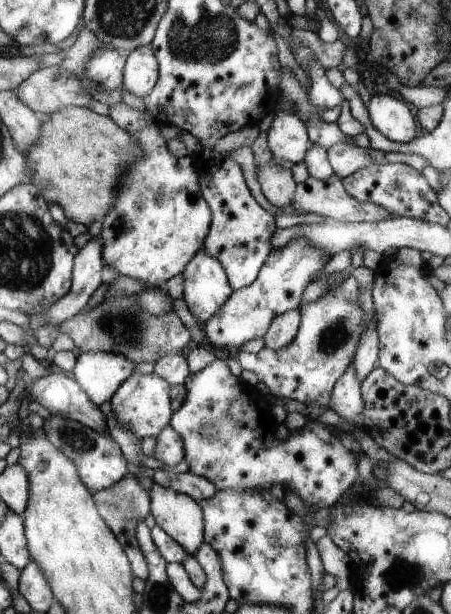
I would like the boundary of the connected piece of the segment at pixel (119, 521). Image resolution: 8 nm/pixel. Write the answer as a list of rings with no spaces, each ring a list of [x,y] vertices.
[[[133,472],[126,478],[109,488],[97,490],[97,506],[101,506],[101,514],[105,514],[105,522],[117,530],[117,538],[125,542],[125,550],[129,550],[129,558],[133,558],[133,570],[137,570],[137,578],[147,580],[149,576],[148,561],[136,537],[137,524],[151,513],[151,494],[145,490]]]

